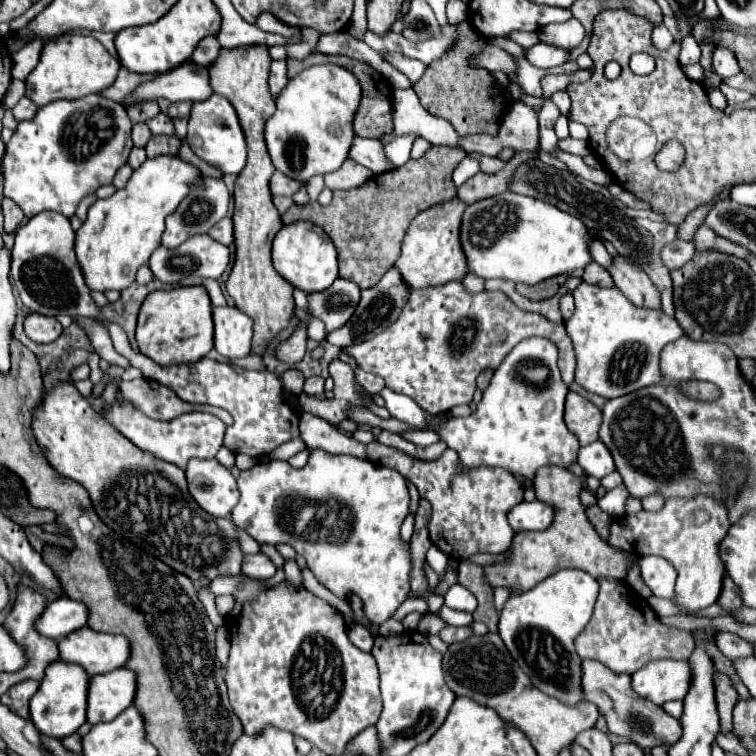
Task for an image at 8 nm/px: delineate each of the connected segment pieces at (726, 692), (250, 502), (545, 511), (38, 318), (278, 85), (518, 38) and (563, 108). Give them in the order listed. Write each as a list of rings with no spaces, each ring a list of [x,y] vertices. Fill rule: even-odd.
[[[722,673],[716,675],[716,705],[718,705],[718,715],[720,715],[720,731],[728,733],[733,730],[734,703],[738,703],[738,693],[732,687],[730,679]]]
[[[310,451],[310,459],[306,467],[294,469],[288,461],[268,461],[256,463],[252,469],[242,471],[238,477],[240,501],[232,511],[232,521],[248,531],[258,543],[288,543],[302,555],[318,579],[326,589],[330,589],[336,597],[346,599],[348,593],[354,593],[362,599],[364,615],[382,625],[388,621],[394,611],[408,599],[410,593],[410,573],[412,573],[412,557],[408,543],[400,537],[400,525],[410,511],[410,495],[402,475],[388,467],[378,467],[378,463],[366,463],[362,459],[354,459],[354,455],[326,455],[324,451]],[[296,499],[304,499],[314,505],[326,505],[330,499],[336,503],[336,513],[340,515],[336,521],[336,529],[320,529],[320,531],[304,531],[296,533],[292,519],[292,503]]]
[[[532,501],[532,503],[518,503],[510,509],[508,513],[508,523],[510,527],[518,531],[542,531],[552,523],[554,511],[550,505],[542,501]]]
[[[28,313],[24,319],[24,331],[34,343],[50,343],[60,337],[62,325],[56,321],[56,317]]]
[[[272,61],[270,67],[270,93],[272,97],[278,97],[278,93],[286,87],[288,77],[286,77],[286,61]]]
[[[514,31],[510,35],[510,39],[518,43],[522,47],[531,47],[539,42],[537,33]]]
[[[566,90],[558,91],[551,96],[551,100],[559,107],[562,115],[567,116],[571,107],[571,100]]]

